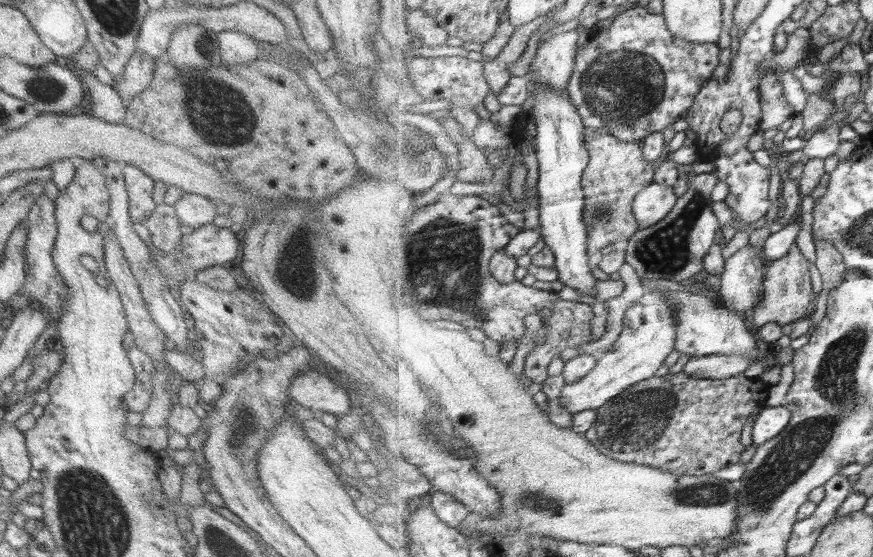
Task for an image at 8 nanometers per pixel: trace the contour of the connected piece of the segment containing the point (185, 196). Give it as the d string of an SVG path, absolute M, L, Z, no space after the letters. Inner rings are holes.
M183 193L172 203L175 217L181 225L192 226L193 229L216 218L216 203L196 194Z

